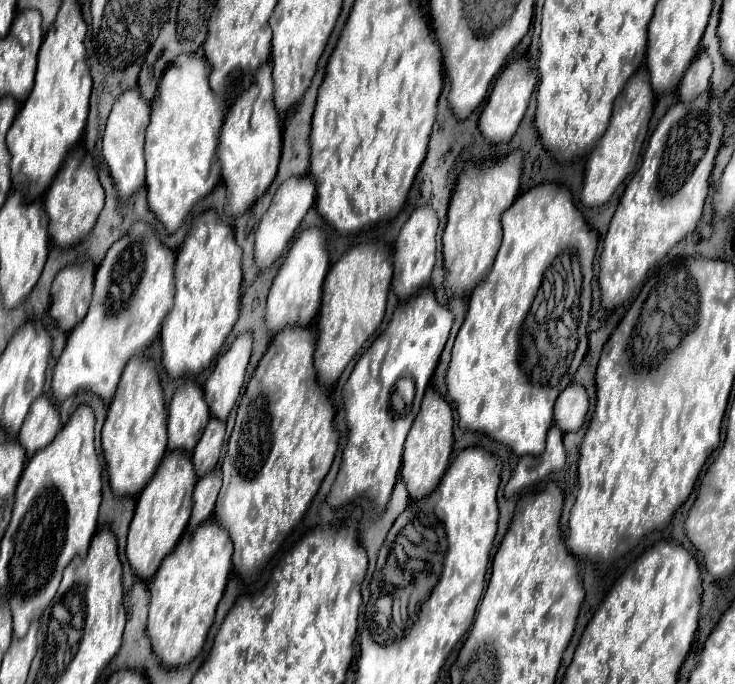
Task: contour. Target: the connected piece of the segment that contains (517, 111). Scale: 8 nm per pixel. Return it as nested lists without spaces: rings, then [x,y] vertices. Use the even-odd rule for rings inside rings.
[[[516,59],[500,73],[500,77],[492,87],[488,103],[478,119],[478,129],[490,143],[508,143],[514,137],[528,109],[528,101],[534,91],[534,85],[536,85],[536,71],[534,71],[534,61],[530,59]]]

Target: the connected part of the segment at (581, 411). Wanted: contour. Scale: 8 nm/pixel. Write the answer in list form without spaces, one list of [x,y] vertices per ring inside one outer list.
[[[578,383],[568,385],[568,389],[564,389],[560,393],[560,397],[556,399],[554,421],[558,423],[558,427],[564,433],[568,433],[568,431],[576,431],[576,429],[582,427],[586,413],[588,413],[588,393],[586,393],[586,389]]]

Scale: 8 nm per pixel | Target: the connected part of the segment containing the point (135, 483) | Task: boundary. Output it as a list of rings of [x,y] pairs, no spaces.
[[[136,355],[128,361],[108,417],[102,429],[102,449],[108,467],[110,487],[116,497],[136,497],[156,473],[166,453],[166,405],[154,361],[148,355]]]

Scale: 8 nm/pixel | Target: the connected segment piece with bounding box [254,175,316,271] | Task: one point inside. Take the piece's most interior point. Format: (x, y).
(294, 197)

